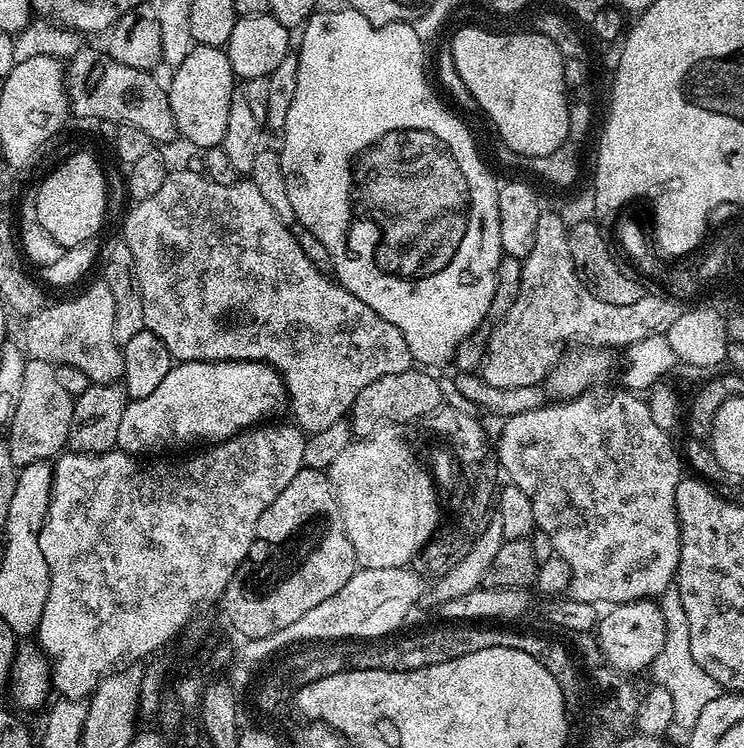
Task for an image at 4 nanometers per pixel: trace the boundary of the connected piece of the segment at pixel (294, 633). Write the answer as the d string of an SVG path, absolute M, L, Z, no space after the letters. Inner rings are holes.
M359 567L333 597L286 626L282 640L288 646L306 640L381 639L395 633L414 604L425 597L428 582L411 567Z

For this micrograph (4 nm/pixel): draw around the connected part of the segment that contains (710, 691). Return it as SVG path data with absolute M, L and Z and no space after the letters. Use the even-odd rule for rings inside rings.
M675 581L671 582L663 594L658 598L660 609L663 610L664 625L667 628L667 637L664 639L663 648L659 652L658 657L652 663L650 674L654 677L653 681L663 686L668 690L674 699L674 720L673 723L679 727L684 727L684 730L690 730L695 722L698 720L700 714L702 714L703 706L706 706L707 702L712 702L714 698L722 694L720 684L716 679L710 677L710 674L706 673L706 670L702 669L702 666L698 665L698 662L694 661L694 656L690 651L690 628L687 625L686 612L682 607L681 591L678 590Z

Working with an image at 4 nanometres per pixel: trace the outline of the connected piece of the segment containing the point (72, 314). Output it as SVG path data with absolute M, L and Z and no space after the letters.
M104 279L96 280L81 296L47 306L27 317L22 347L33 360L65 364L82 370L94 384L119 384L124 378L122 345L114 338L114 298Z

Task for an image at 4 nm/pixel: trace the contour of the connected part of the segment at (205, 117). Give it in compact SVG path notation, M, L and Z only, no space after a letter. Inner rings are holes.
M195 45L171 75L172 81L167 81L166 91L177 133L185 136L197 150L221 147L226 134L226 117L230 114L230 102L234 95L234 77L227 51L214 46Z

